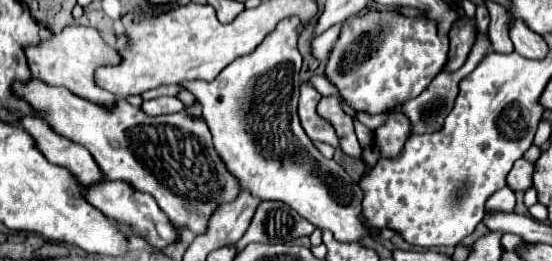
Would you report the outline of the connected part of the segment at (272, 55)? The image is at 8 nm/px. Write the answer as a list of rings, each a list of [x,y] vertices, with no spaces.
[[[297,17],[283,19],[253,53],[235,59],[213,81],[185,81],[181,85],[201,103],[213,145],[243,189],[259,199],[291,205],[315,227],[329,229],[337,241],[359,243],[369,235],[363,217],[359,217],[363,191],[339,163],[319,153],[297,117],[301,85],[297,27]]]

